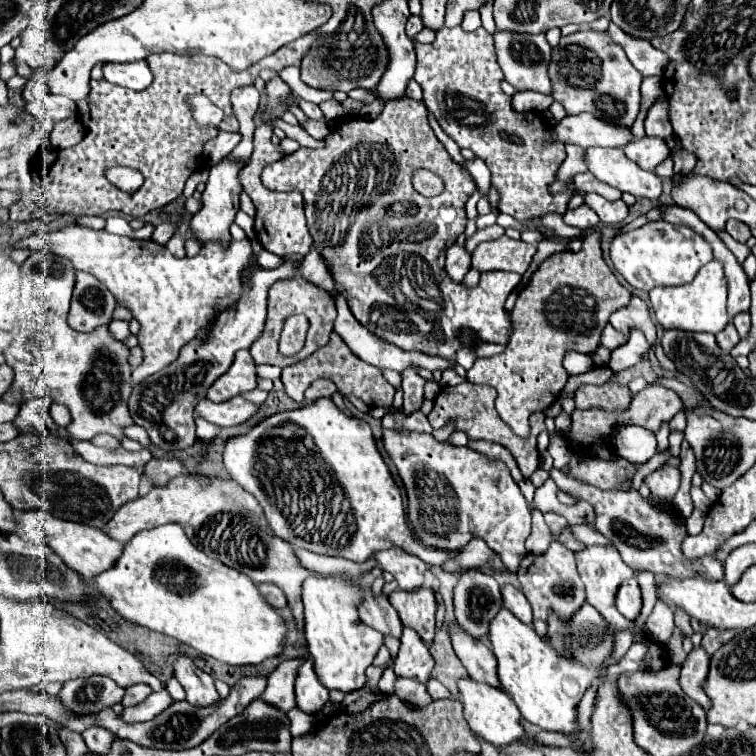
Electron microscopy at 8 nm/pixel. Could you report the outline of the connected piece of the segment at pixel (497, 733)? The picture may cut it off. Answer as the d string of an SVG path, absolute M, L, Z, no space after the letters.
M460 677L456 685L460 689L460 701L464 705L464 719L468 721L472 731L476 731L494 747L504 747L516 739L524 739L524 729L520 725L522 715L516 703L502 689L496 689L486 683L478 683L472 677Z

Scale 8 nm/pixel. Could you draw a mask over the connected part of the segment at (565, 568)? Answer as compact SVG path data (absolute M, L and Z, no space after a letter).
M544 513L546 525L550 527L554 539L550 543L550 547L546 549L546 553L542 555L534 555L528 553L518 569L518 579L520 579L520 587L522 593L526 595L526 599L532 605L534 611L534 629L536 633L540 633L540 637L546 635L546 617L548 617L548 609L554 609L560 617L570 617L576 609L580 609L580 605L584 603L586 595L584 595L584 585L580 581L580 575L576 571L576 561L574 561L574 553L560 543L560 539L556 539L560 535L560 531L568 525L564 517L556 515L556 513Z

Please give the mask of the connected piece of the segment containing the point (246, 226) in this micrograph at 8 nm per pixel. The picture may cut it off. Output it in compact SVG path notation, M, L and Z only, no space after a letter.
M238 211L238 213L236 213L236 223L246 231L248 237L254 237L254 235L256 235L256 233L254 233L254 217L246 215L244 211Z

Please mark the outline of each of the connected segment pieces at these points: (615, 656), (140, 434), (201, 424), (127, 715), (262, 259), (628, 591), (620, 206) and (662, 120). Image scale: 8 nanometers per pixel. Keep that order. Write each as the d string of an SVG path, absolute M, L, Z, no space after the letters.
M626 629L626 631L620 631L620 633L616 633L614 635L614 639L618 641L618 647L614 647L614 653L612 653L612 657L606 661L606 665L610 665L610 663L616 663L616 661L620 661L622 657L624 657L624 653L628 651L628 647L632 645L632 637L634 637L636 633L630 629Z
M132 425L132 427L128 427L128 429L126 429L126 437L138 441L142 447L148 447L148 445L150 445L150 437L148 437L146 429L140 427L140 425Z
M197 417L195 419L195 424L197 439L210 441L212 437L216 437L216 435L218 435L218 427L212 427L210 423L206 423L206 420L202 420L201 417Z
M160 691L160 693L152 693L150 697L146 697L142 703L134 705L134 707L126 707L120 713L120 719L124 723L142 723L142 721L150 721L152 717L160 715L168 705L172 703L172 697L168 695L168 691Z
M263 249L257 255L256 261L265 269L275 269L282 263L282 258Z
M636 579L624 581L624 583L618 587L618 593L616 593L616 609L618 609L626 619L634 621L636 615L640 613L640 607L642 607L642 597L640 597L638 581L636 581Z
M584 193L584 205L588 205L596 215L600 217L602 223L620 223L628 215L628 205L618 199L618 201L608 201L596 193Z
M662 101L662 103L656 103L650 107L648 115L646 115L646 121L644 121L644 127L646 127L646 135L650 137L660 137L660 139L668 139L672 137L672 125L668 121L668 103Z

